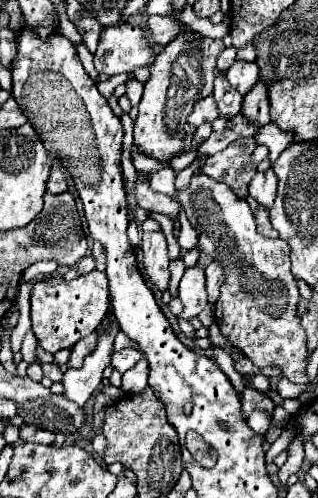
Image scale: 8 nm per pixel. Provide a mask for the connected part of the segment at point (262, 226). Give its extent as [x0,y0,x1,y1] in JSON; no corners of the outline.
[255,205,279,238]

